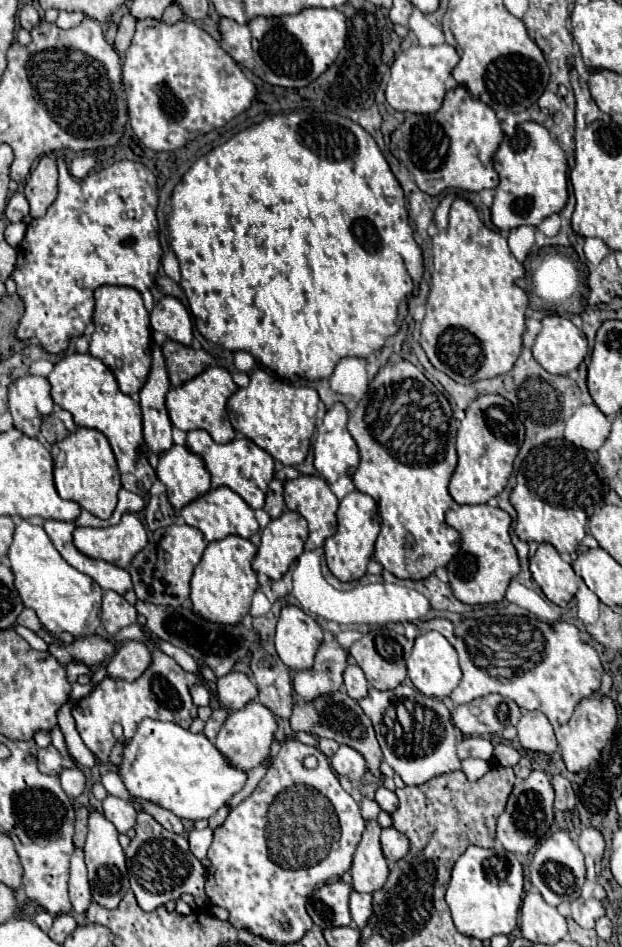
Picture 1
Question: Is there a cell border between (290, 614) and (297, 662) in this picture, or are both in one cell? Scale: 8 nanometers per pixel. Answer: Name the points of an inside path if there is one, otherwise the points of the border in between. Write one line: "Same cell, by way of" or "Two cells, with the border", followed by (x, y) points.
Same cell, by way of (290, 638)

